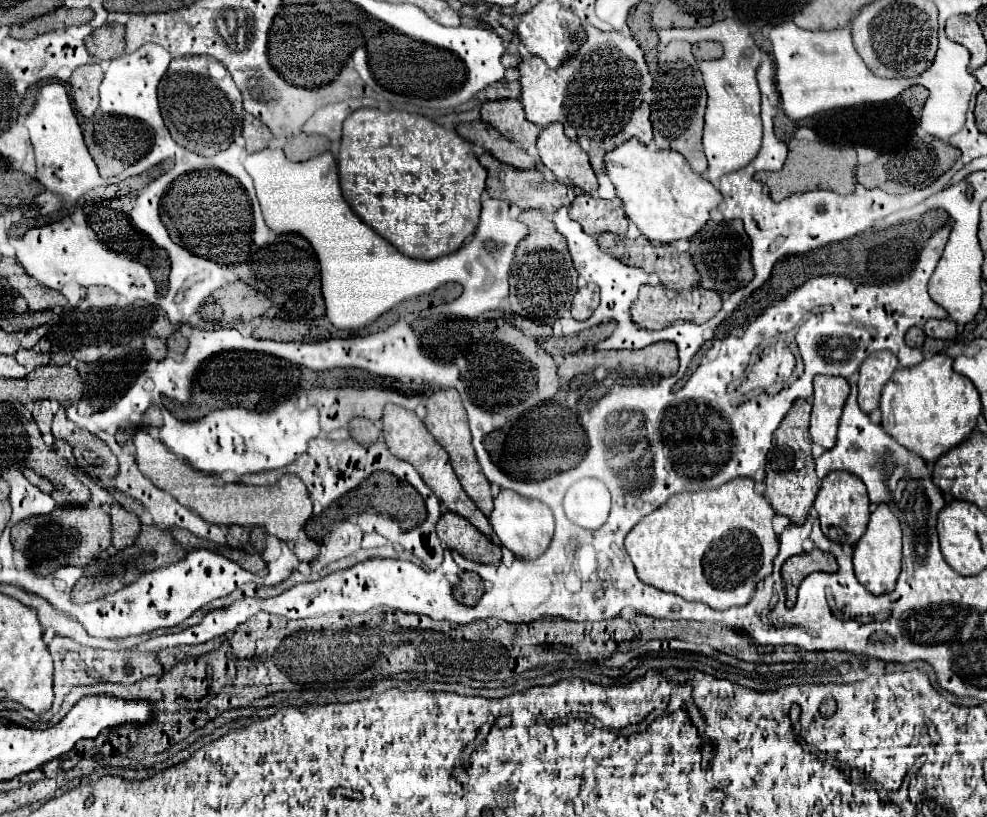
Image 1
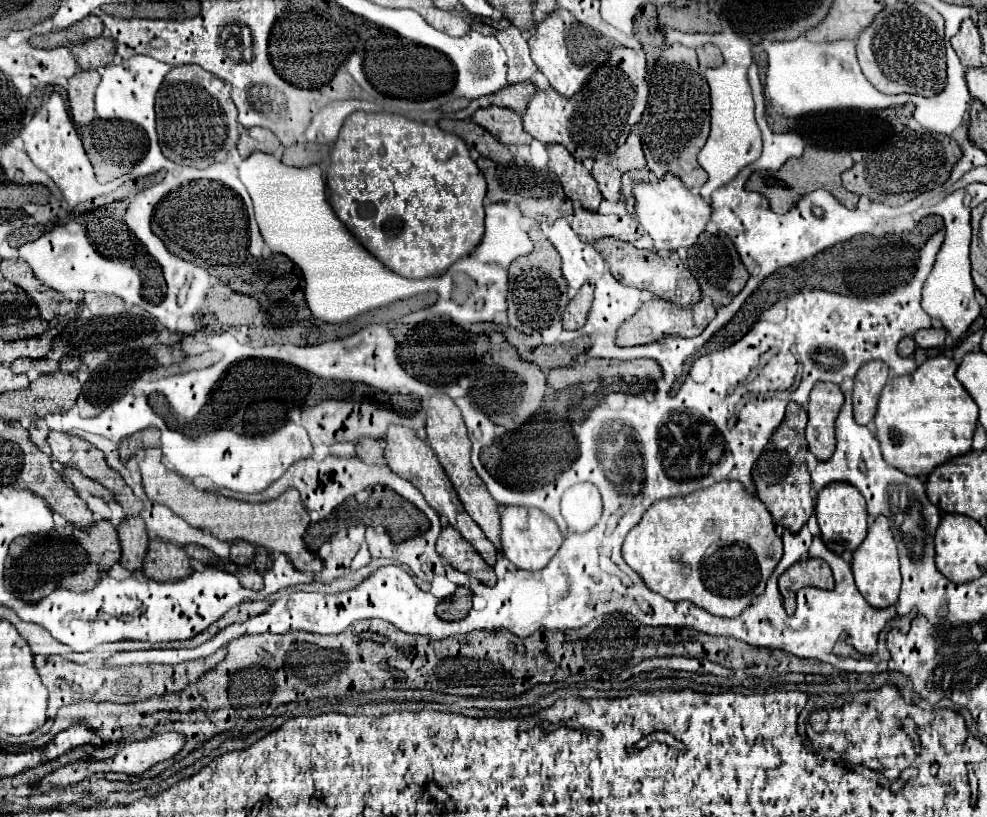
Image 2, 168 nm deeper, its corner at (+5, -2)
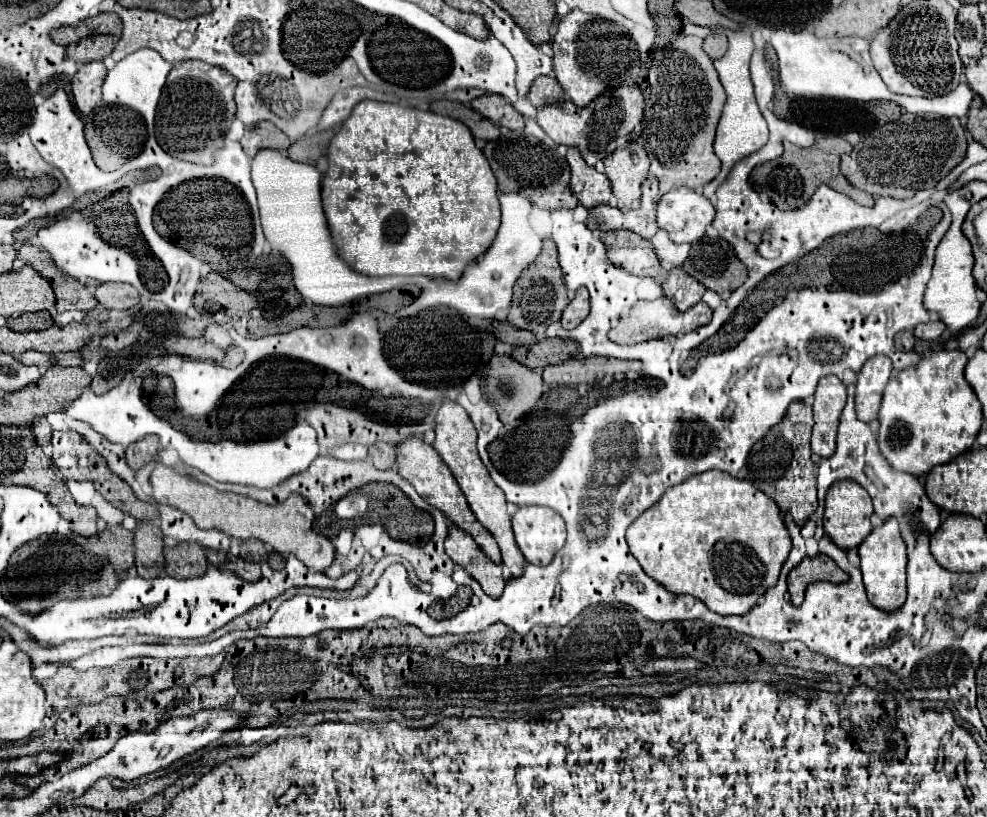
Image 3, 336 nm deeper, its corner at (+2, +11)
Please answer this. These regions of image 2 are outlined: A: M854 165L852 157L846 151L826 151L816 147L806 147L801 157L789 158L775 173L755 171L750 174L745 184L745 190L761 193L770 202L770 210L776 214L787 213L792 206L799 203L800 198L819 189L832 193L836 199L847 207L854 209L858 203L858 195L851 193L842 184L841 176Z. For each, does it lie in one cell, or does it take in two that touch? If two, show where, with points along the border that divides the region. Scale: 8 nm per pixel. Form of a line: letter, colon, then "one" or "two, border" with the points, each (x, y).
A: one

